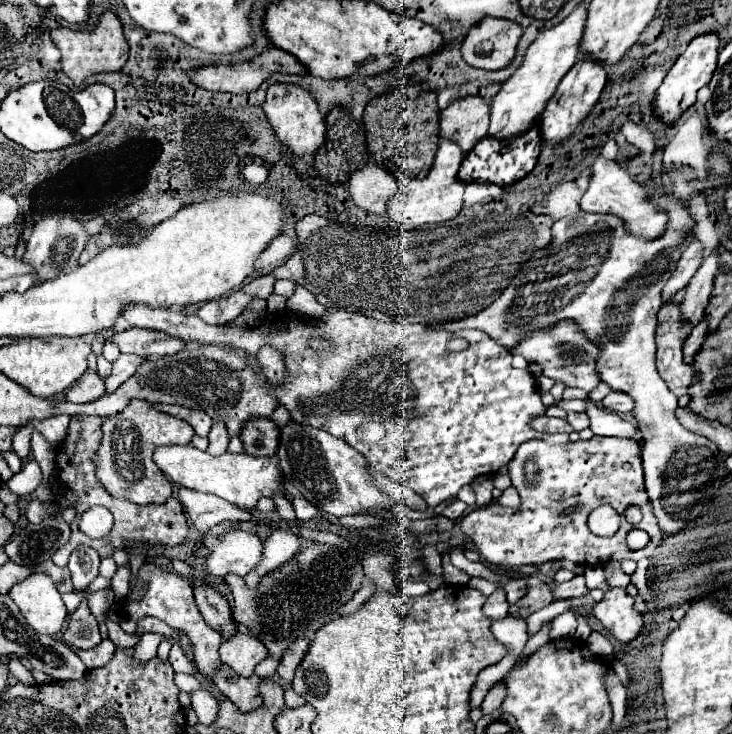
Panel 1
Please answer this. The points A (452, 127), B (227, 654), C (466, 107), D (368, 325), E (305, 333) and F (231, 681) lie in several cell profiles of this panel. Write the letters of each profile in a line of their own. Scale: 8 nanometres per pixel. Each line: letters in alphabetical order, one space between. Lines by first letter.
A C
B
D E
F

